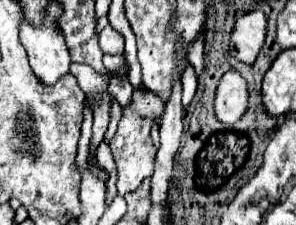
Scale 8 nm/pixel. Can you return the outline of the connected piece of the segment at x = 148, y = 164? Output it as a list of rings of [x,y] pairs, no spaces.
[[[134,91],[134,101],[132,105],[124,107],[124,115],[118,123],[118,131],[110,143],[116,167],[118,167],[118,195],[124,197],[126,193],[132,193],[140,187],[140,183],[154,173],[154,157],[156,157],[156,147],[152,145],[150,139],[150,129],[154,123],[156,115],[164,113],[164,101],[156,97],[150,91]]]

